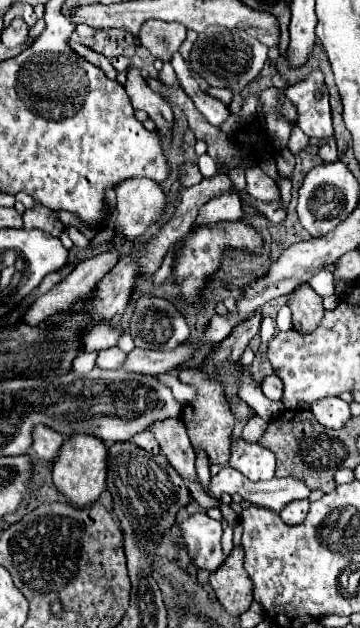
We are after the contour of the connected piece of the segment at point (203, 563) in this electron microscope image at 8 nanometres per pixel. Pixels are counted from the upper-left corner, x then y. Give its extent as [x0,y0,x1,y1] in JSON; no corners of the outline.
[180,512,222,572]

